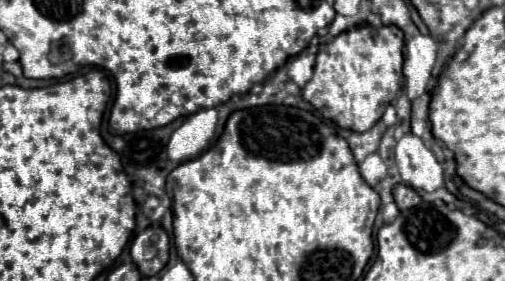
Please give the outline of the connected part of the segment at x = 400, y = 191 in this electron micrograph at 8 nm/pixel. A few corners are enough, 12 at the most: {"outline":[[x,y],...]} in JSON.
{"outline":[[397,184],[393,198],[401,210],[421,202],[411,186]]}

